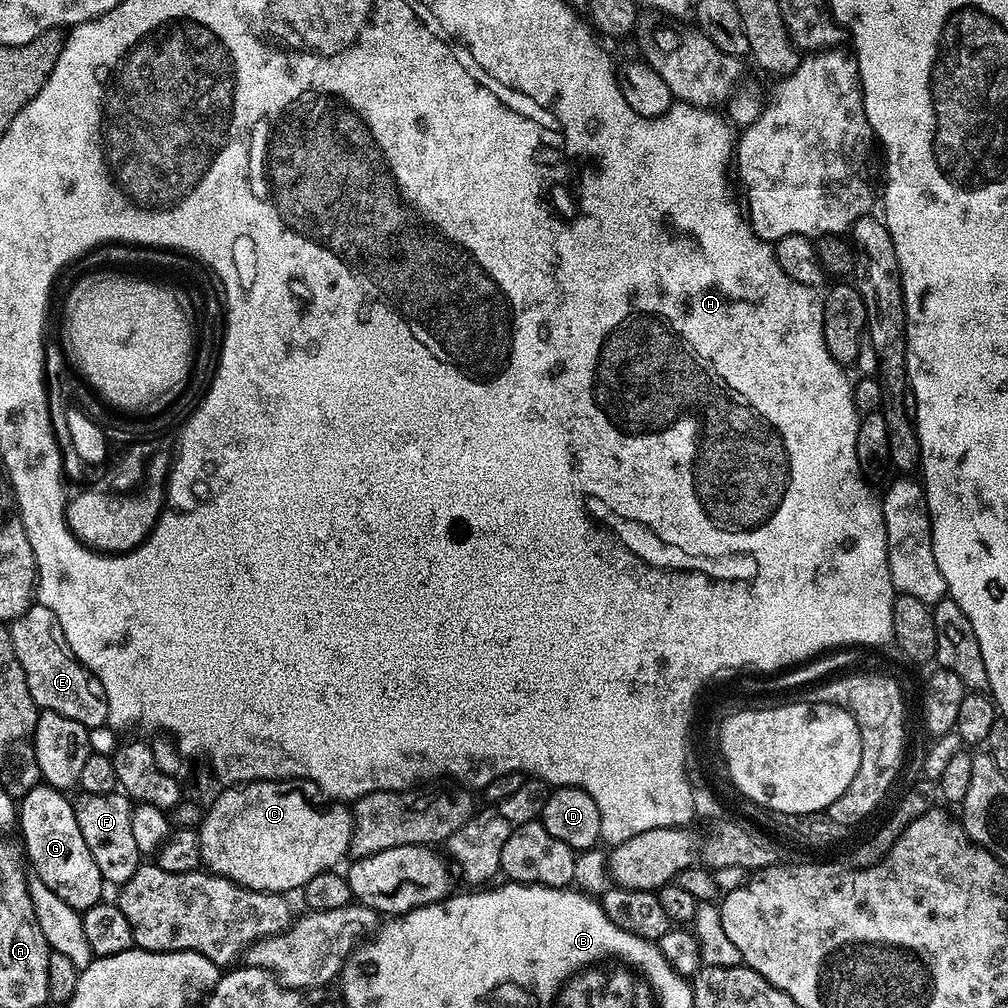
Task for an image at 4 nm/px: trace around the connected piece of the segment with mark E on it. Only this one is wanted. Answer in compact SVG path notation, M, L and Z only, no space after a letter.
M33 602L18 619L11 621L12 645L18 662L22 662L22 674L26 674L26 686L30 686L30 698L41 710L54 710L82 722L89 730L104 728L108 723L108 703L102 682L77 656L72 653L62 634L62 625L54 618L54 610Z

